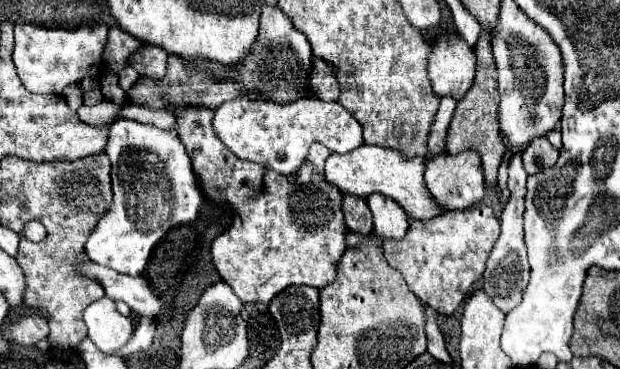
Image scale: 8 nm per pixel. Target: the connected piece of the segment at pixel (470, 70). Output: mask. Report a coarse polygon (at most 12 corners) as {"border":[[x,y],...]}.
{"border":[[441,32],[429,54],[437,96],[461,100],[473,86],[475,52]]}

